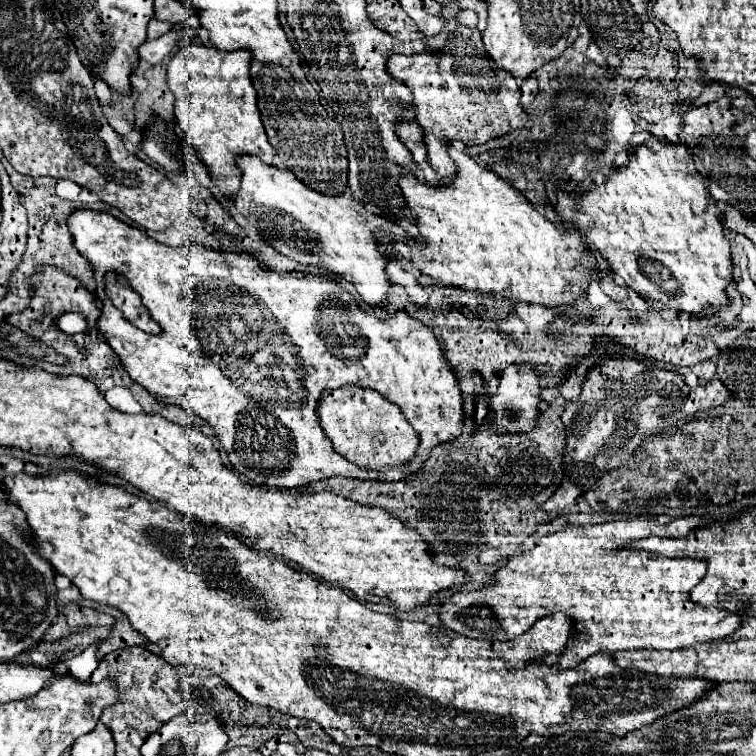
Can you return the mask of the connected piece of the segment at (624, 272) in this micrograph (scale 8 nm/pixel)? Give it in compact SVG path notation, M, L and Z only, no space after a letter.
M666 143L654 151L640 145L630 153L626 169L618 169L604 185L582 191L578 197L566 189L556 189L556 213L584 235L586 247L598 251L608 261L612 273L622 277L626 287L648 301L664 303L664 307L676 313L688 313L698 319L728 305L726 287L734 281L734 263L732 245L722 225L724 211L706 191L706 181L696 171L694 159L684 145Z

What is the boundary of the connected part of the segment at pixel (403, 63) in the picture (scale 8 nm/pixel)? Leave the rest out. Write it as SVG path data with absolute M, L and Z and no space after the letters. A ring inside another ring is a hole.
M478 29L456 31L442 53L432 55L428 51L420 55L390 55L388 71L392 77L406 83L414 93L416 123L424 129L424 143L432 169L440 177L454 177L456 167L448 155L448 147L454 141L468 147L486 145L492 139L504 137L514 129L530 129L532 121L520 107L520 89L516 79L486 61L486 49ZM490 71L490 73L482 73Z

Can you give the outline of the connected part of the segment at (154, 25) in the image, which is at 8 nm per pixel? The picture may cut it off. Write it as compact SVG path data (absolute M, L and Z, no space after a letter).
M150 19L150 23L148 23L148 39L160 37L160 35L164 35L170 29L172 29L172 23L164 23L160 19Z

